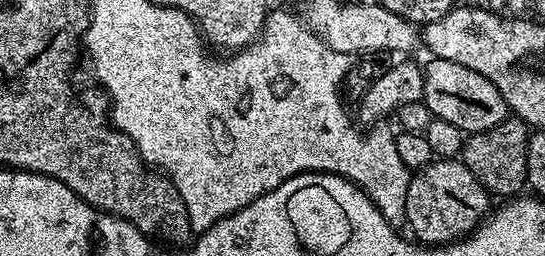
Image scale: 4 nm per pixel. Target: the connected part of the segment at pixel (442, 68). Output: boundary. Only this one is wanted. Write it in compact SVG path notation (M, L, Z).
M433 57L424 62L425 105L433 112L434 118L447 123L455 123L461 132L468 135L487 131L510 116L509 104L503 99L499 87L491 83L479 71L471 71L471 67L463 67L463 63L451 63L451 59Z

